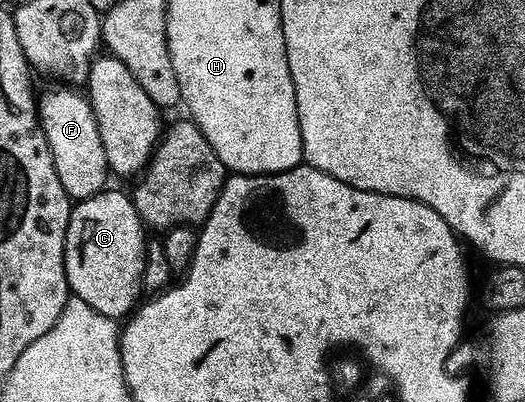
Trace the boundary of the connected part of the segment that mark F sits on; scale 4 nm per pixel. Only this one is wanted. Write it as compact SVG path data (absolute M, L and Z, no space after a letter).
M64 83L55 87L57 89L39 94L40 129L46 135L50 155L54 155L54 171L58 171L62 187L73 202L85 201L109 184L110 170L106 163L106 151L102 151L102 135L98 135L98 123L87 96L79 88Z

